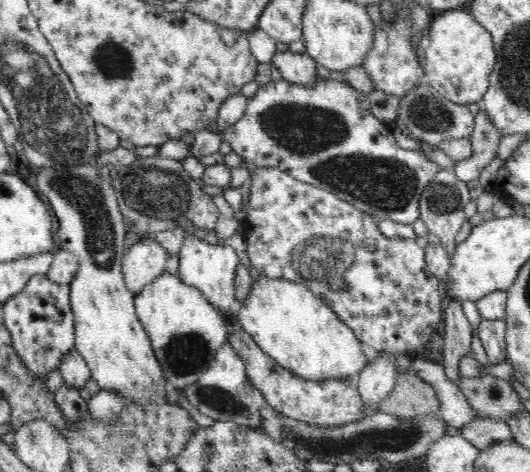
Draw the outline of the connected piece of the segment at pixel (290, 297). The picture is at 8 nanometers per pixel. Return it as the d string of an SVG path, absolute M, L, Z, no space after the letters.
M259 277L253 282L251 297L245 307L235 310L242 329L250 333L256 344L275 361L280 368L298 376L300 380L309 382L351 381L363 372L370 362L370 351L358 338L358 334L319 300L309 289L293 281L264 280Z

